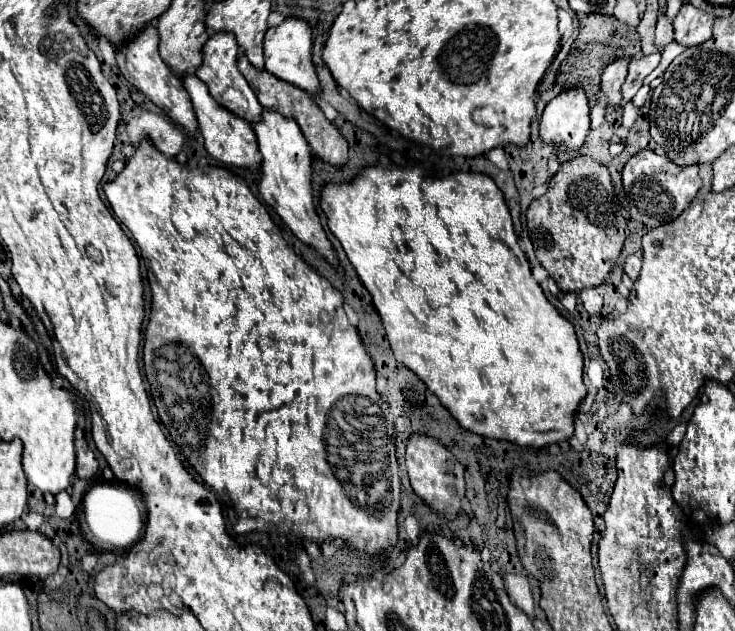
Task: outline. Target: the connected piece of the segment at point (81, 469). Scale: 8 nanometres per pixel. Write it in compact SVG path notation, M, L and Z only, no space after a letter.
M81 430L75 432L75 448L77 448L77 476L79 478L93 478L99 470L99 460L89 450L87 440Z

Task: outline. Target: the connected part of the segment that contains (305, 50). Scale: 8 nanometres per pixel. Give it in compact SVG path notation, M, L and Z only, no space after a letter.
M287 16L279 26L269 28L265 34L265 68L277 78L301 86L309 94L319 92L319 80L315 74L315 66L311 62L311 28L307 20L297 16Z

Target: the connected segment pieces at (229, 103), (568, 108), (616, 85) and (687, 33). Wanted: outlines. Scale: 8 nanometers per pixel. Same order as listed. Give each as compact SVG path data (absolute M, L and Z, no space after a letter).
M215 32L203 46L201 50L203 54L203 62L197 68L197 78L201 78L207 86L209 92L213 94L213 98L225 106L227 110L231 110L233 114L245 118L247 122L253 122L253 118L257 120L261 116L263 106L257 102L257 96L253 94L251 86L247 84L247 80L243 78L243 74L237 68L237 54L239 54L239 44L235 40L235 36L231 32Z
M581 88L557 94L545 108L539 134L545 144L559 144L579 154L589 132L589 104Z
M615 60L611 62L605 70L603 70L603 78L601 78L601 92L605 94L605 102L609 108L613 108L615 112L623 110L627 100L621 96L621 86L625 82L627 76L627 66L629 60Z
M683 4L681 12L677 14L677 18L673 22L675 42L685 48L699 46L699 44L707 42L713 36L713 32L711 32L713 20L715 20L713 14L701 12L693 4Z

